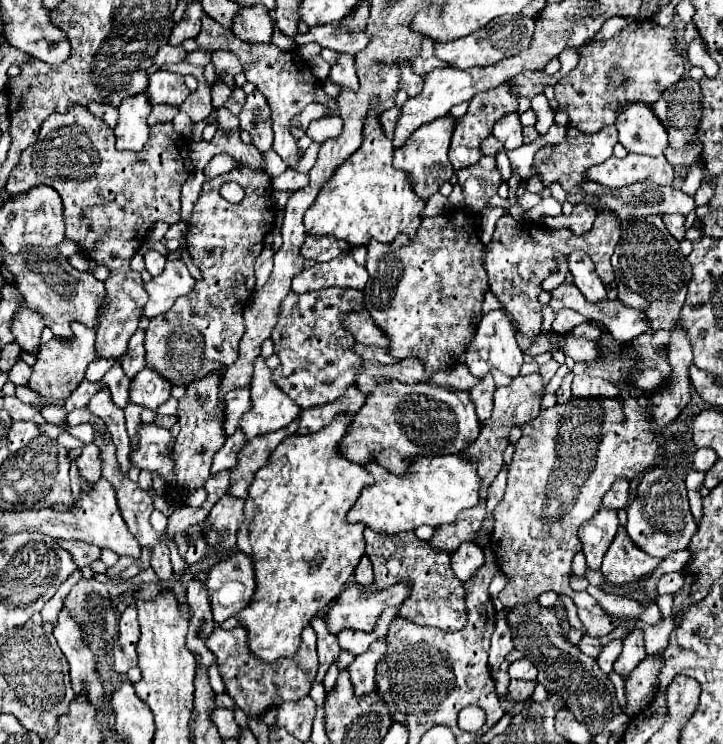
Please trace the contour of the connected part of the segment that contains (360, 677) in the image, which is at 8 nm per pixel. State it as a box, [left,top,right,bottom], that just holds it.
[349,638,385,694]

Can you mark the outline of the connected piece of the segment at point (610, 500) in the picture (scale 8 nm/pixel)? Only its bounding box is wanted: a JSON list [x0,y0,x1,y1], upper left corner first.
[599,480,629,510]

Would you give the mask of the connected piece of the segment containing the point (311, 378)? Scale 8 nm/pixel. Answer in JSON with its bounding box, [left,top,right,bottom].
[273,288,363,408]

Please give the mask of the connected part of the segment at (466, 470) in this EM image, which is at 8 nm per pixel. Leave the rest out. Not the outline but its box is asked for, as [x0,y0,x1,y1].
[347,456,479,534]

